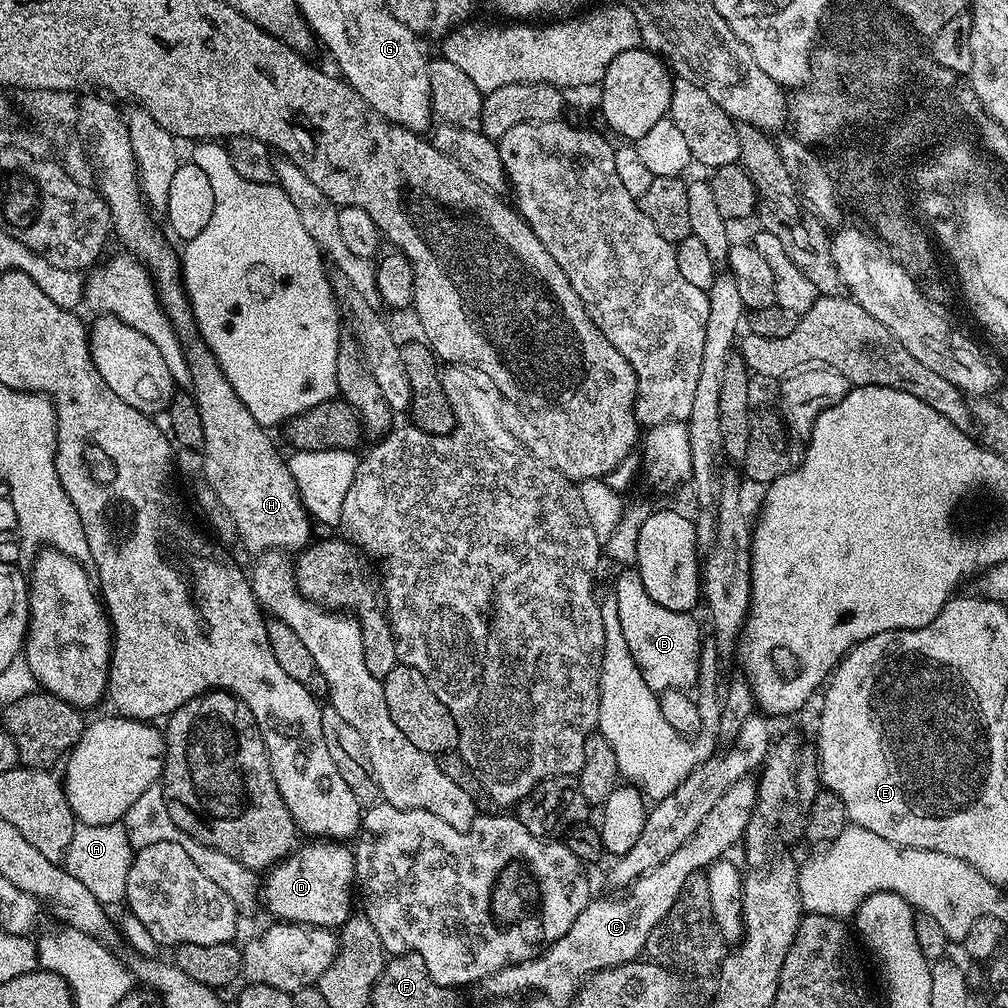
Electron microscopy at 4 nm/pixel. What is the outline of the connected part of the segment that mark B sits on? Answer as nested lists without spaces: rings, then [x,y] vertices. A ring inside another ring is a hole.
[[[613,583],[617,597],[618,615],[625,635],[626,646],[634,662],[642,670],[643,680],[655,692],[685,691],[699,681],[700,628],[691,613],[666,610],[652,598],[648,600],[620,600],[620,585]]]

